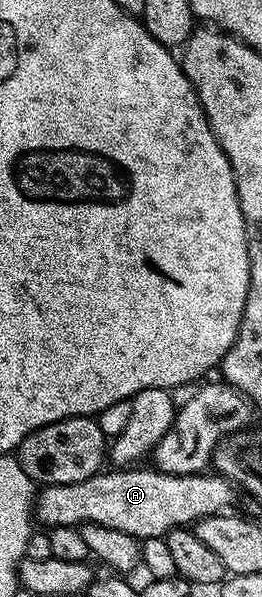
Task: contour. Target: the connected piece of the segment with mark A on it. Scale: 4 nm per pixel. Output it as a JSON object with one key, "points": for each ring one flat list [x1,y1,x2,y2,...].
{"points":[[104,469,99,474,73,485,44,486,38,492,33,504,34,514,48,528,73,527,84,523,109,525,111,529,121,529,134,539,157,539,166,537,174,527,194,525,210,515,224,514,235,503,237,487,230,479,218,473,200,473,198,475,170,475,164,471,148,469]]}

